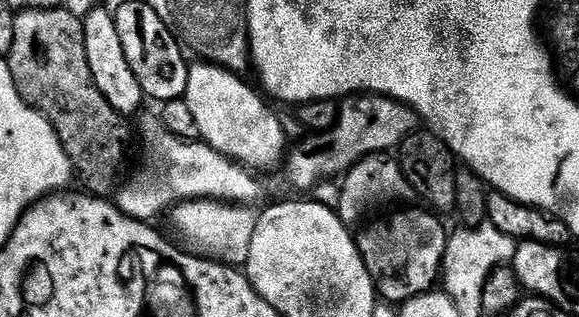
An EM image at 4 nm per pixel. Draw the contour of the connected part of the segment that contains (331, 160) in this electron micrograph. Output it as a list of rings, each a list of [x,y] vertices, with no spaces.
[[[378,93],[349,95],[339,102],[332,129],[326,133],[305,136],[305,141],[283,158],[284,177],[296,189],[312,189],[327,177],[339,178],[347,173],[363,157],[384,155],[395,150],[417,129],[418,118],[409,105]]]

